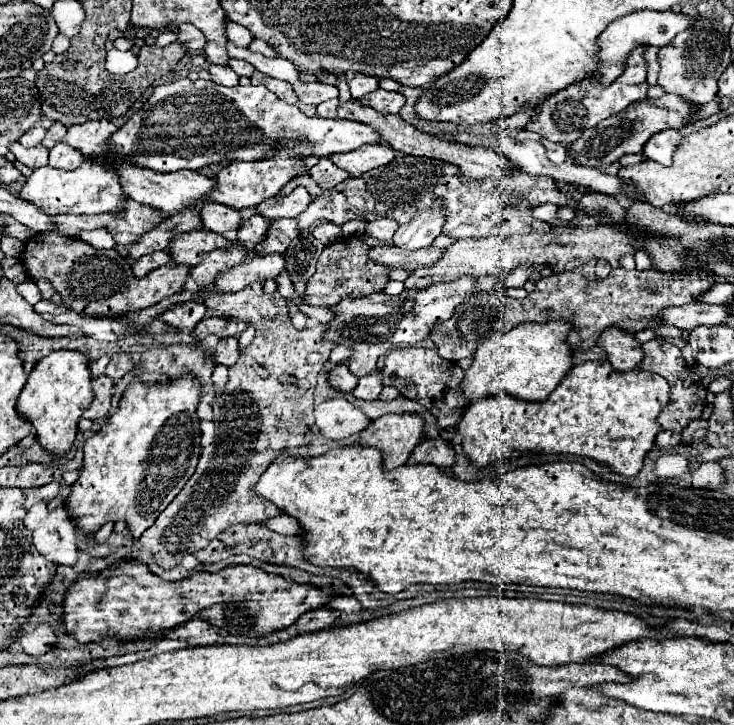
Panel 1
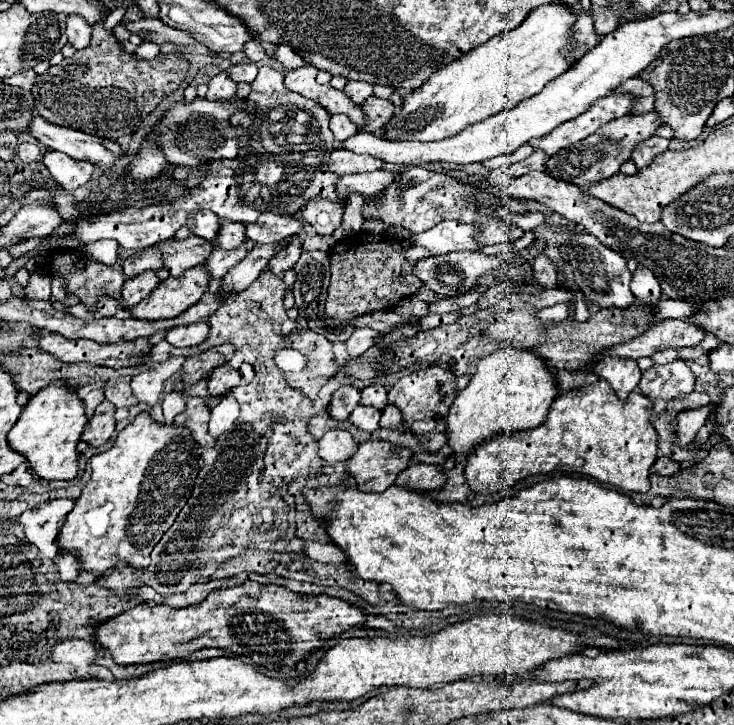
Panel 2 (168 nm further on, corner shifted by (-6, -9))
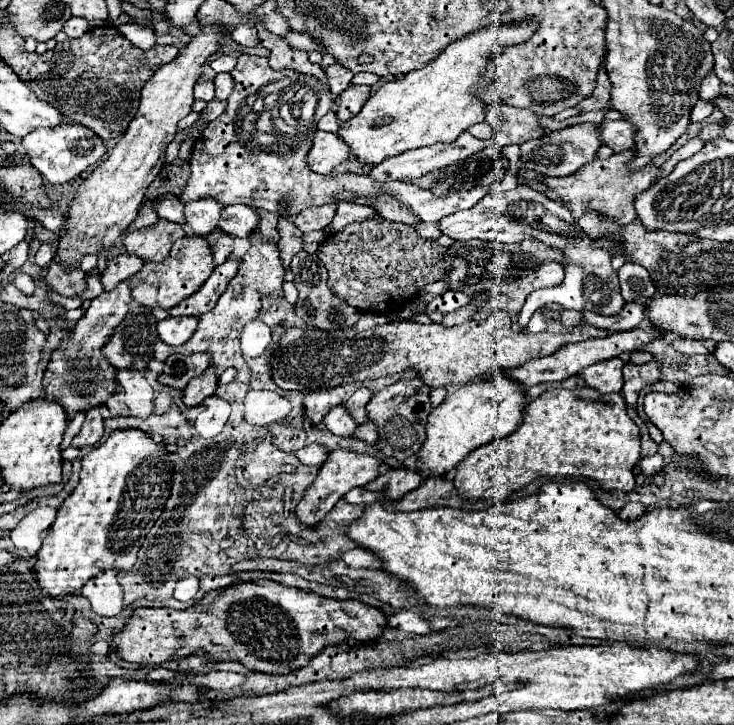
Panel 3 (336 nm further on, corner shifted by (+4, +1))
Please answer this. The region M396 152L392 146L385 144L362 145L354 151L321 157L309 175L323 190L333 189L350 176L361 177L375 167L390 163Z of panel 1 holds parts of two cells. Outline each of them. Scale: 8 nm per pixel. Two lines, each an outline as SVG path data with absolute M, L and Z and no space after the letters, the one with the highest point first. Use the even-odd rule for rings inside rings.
M385 144L362 145L354 151L329 155L329 159L337 167L349 171L351 177L357 178L375 167L390 163L396 157L396 152L392 146Z
M321 157L309 175L323 190L333 189L336 185L345 181L345 179L350 178L349 171L337 167L327 157Z

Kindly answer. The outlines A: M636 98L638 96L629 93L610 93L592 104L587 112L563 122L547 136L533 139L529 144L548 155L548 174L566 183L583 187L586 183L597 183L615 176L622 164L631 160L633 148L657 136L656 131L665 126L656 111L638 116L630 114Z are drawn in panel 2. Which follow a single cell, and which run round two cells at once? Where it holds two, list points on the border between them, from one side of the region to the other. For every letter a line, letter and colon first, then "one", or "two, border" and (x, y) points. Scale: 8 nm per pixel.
A: two, border (629, 114), (612, 119), (598, 127), (590, 135), (568, 147), (559, 149), (549, 157)

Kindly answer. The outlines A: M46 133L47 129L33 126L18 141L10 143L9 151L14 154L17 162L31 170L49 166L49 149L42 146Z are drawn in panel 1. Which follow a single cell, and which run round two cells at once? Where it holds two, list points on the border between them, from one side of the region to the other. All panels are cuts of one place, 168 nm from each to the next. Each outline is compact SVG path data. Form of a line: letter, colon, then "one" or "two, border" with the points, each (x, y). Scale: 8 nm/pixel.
A: two, border (18, 141), (26, 147), (41, 146)

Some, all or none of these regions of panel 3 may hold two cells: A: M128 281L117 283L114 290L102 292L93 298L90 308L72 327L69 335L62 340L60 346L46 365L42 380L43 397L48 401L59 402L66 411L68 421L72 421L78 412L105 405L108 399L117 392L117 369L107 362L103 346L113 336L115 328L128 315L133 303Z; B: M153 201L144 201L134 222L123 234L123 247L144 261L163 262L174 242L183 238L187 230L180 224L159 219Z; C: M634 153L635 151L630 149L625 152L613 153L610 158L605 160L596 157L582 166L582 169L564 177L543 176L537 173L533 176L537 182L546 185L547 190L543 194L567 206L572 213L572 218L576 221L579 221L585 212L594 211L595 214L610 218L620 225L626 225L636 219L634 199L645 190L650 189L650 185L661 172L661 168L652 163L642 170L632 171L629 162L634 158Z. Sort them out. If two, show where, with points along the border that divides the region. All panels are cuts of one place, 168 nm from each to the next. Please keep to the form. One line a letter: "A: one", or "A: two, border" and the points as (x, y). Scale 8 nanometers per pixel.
A: one
B: two, border (159, 219), (144, 228), (127, 231)
C: one

